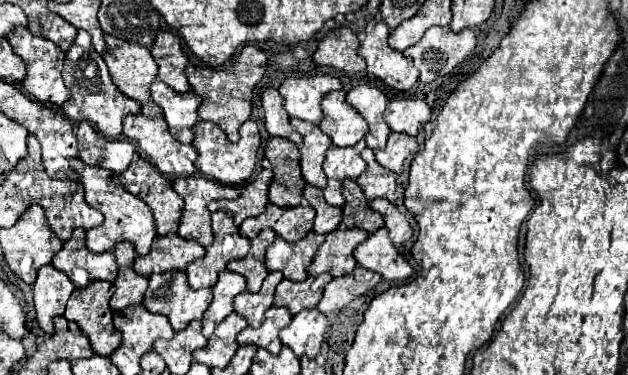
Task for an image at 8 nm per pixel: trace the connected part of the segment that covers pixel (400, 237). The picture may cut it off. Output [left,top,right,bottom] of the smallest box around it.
[369,199,413,245]

